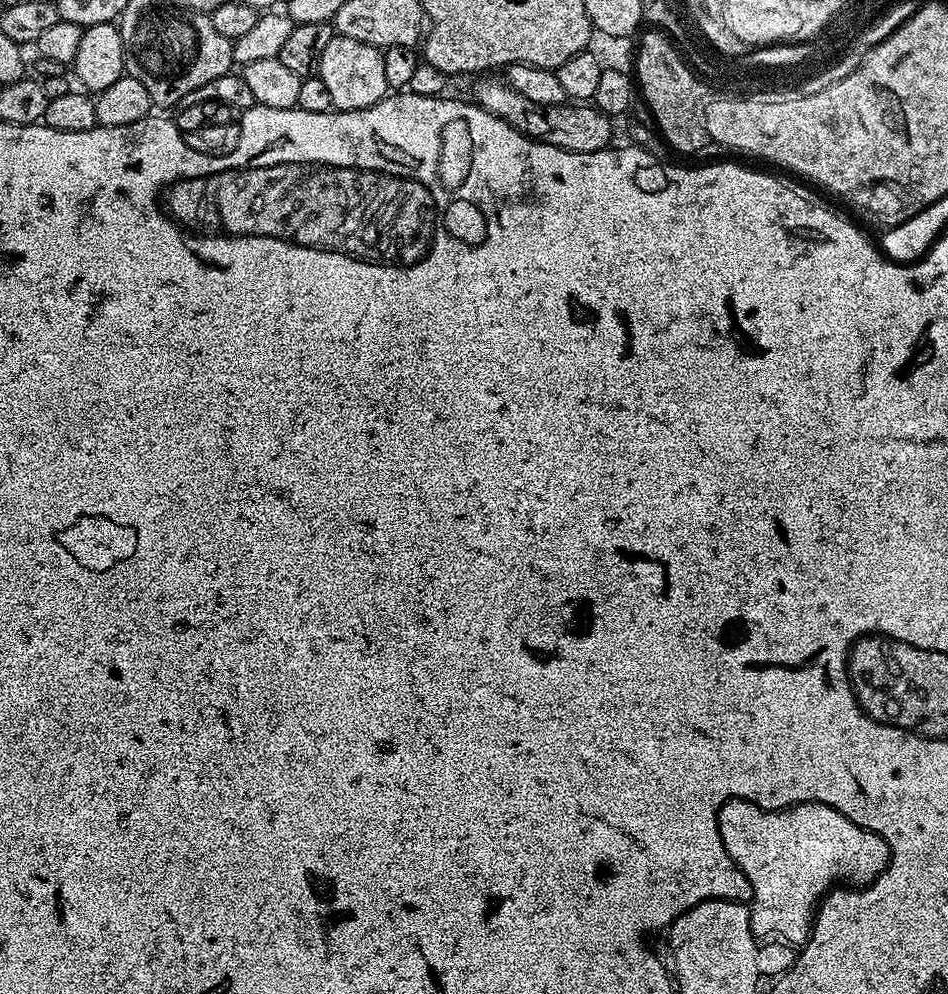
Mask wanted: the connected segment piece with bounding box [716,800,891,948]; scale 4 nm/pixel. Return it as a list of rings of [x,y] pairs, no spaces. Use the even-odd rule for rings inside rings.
[[[728,800],[716,817],[723,846],[752,887],[749,922],[757,940],[774,937],[792,947],[803,947],[812,935],[820,901],[839,885],[838,882],[848,880],[852,886],[867,886],[891,864],[889,844],[880,835],[858,827],[840,811],[825,804],[804,803],[787,809],[767,810],[745,800]]]

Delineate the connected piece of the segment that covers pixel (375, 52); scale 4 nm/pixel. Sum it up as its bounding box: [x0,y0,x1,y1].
[318,34,390,112]

